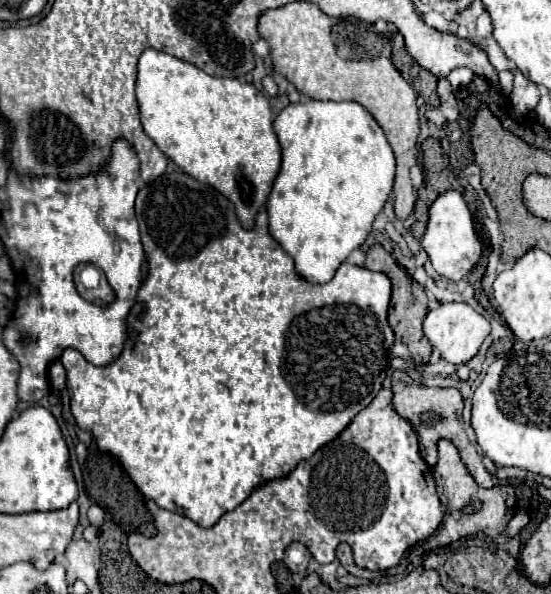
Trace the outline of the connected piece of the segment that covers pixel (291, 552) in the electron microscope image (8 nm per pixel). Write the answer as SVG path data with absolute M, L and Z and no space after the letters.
M293 543L293 545L287 547L285 557L283 557L283 563L285 563L291 571L303 571L303 569L307 569L309 559L311 559L311 553L309 553L303 545Z

